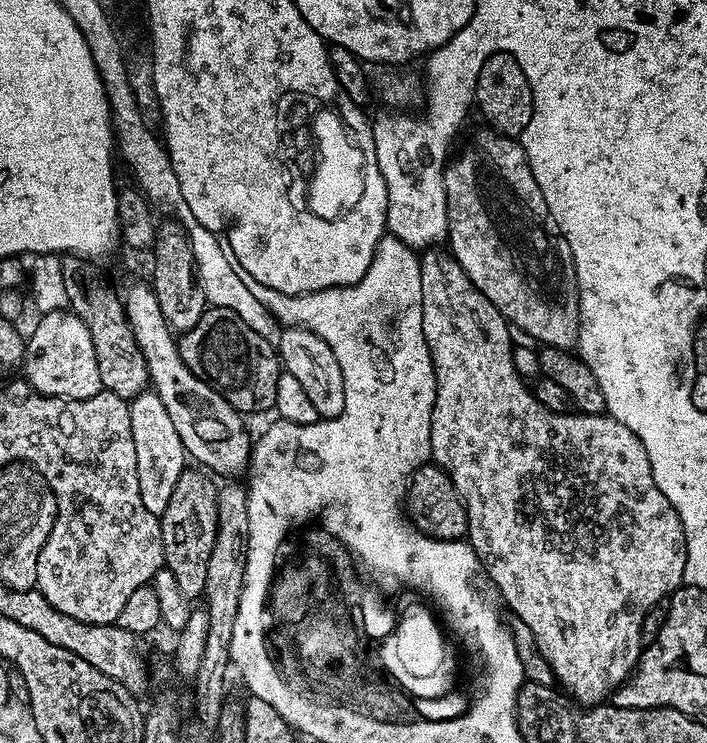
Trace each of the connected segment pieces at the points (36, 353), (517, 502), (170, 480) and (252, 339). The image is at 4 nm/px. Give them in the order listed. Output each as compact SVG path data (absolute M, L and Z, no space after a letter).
M71 310L43 313L36 321L34 334L27 337L24 345L22 376L34 391L47 396L60 396L63 400L85 400L101 392L98 358L94 354L94 342L90 338L90 330L86 330L86 322L82 322L82 318L78 318Z
M440 246L428 248L420 256L420 273L422 274L422 334L428 343L436 375L436 401L430 422L432 460L439 464L455 482L458 494L464 500L464 508L468 511L466 539L476 551L476 559L482 565L483 575L486 574L492 579L493 586L508 603L511 615L526 622L526 626L530 626L530 634L534 634L534 642L538 642L542 658L546 658L546 662L550 662L554 670L556 684L581 706L605 703L621 684L627 682L640 661L642 651L640 631L646 614L684 584L686 546L682 522L674 506L670 506L666 494L658 490L650 458L642 442L626 426L622 426L622 422L607 414L572 416L571 411L551 412L546 410L546 406L542 406L542 402L538 402L535 391L521 378L518 370L514 370L513 329L496 309L494 302L490 302L490 298L486 298L486 294L482 294L482 290L474 286L474 282L470 282L466 270L462 270L462 266L452 256L451 251Z
M155 391L141 392L129 403L128 409L130 426L134 434L138 494L142 494L142 502L146 510L150 510L150 514L161 517L166 506L170 506L170 494L174 494L174 482L178 482L186 467L186 453L182 446L182 438L178 438L178 430L174 430L174 421L170 419L170 414L166 414L166 406L162 406L162 398L158 398Z
M205 307L202 318L179 337L182 362L198 378L222 393L242 414L275 409L282 365L273 341L262 338L234 310Z

